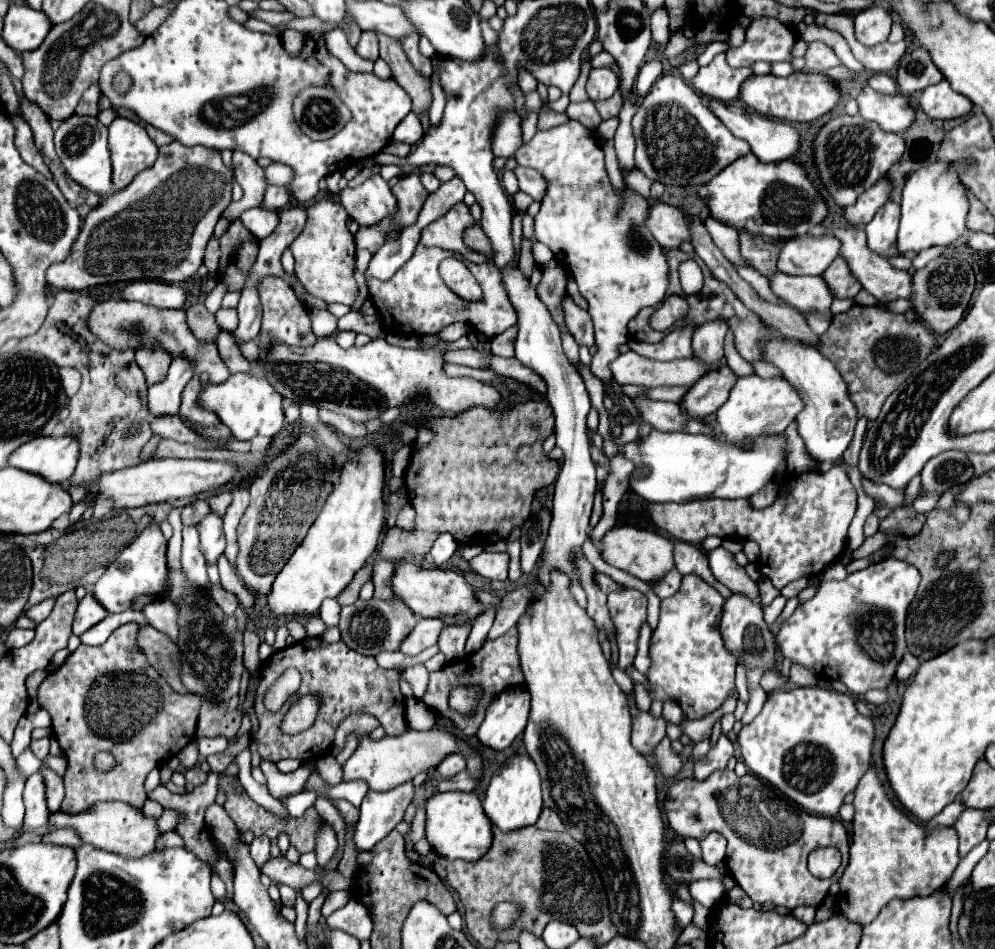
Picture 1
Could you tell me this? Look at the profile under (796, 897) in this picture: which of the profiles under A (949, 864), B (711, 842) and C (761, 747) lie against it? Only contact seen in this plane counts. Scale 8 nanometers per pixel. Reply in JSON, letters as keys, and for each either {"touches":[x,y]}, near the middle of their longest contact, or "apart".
{"A":{"touches":[847,862]},"B":{"touches":[724,839]},"C":{"touches":[789,797]}}

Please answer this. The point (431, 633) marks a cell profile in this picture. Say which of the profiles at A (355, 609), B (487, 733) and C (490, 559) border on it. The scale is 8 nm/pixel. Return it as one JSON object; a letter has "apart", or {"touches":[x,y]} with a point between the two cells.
{"A":{"touches":[409,633]},"B":"apart","C":"apart"}

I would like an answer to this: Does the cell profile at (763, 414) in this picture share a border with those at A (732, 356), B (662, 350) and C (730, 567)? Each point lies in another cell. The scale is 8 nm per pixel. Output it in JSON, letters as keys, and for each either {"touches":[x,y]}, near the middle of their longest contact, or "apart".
{"A":{"touches":[747,375]},"B":"apart","C":"apart"}

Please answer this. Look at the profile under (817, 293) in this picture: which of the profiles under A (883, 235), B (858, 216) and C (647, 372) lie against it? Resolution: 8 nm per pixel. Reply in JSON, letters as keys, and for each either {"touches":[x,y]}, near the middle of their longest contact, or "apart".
{"A":"apart","B":"apart","C":"apart"}

